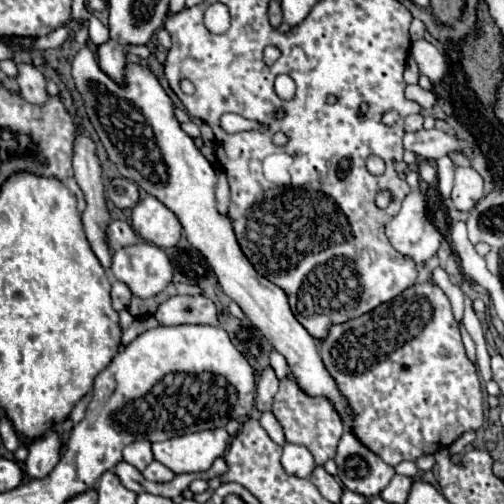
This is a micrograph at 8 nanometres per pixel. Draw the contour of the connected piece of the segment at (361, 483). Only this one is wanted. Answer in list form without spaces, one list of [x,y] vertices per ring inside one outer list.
[[[350,430],[342,434],[334,460],[342,484],[364,498],[378,496],[394,476],[394,468],[368,450]]]

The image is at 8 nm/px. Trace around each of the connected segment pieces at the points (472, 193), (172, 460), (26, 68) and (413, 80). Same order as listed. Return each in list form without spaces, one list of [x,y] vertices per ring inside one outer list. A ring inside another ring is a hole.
[[[456,168],[456,182],[452,190],[452,200],[458,210],[472,210],[482,198],[484,182],[474,168]]]
[[[218,428],[176,436],[166,442],[154,442],[152,452],[154,458],[168,466],[174,474],[204,472],[216,458],[224,456],[228,444],[228,432],[224,428]]]
[[[18,64],[18,86],[20,86],[20,94],[30,102],[30,104],[44,104],[48,98],[46,92],[46,78],[42,76],[42,72],[38,68],[34,68],[32,64]]]
[[[410,56],[410,58],[408,58],[408,62],[406,62],[406,70],[404,70],[404,80],[406,80],[408,84],[418,84],[418,76],[420,76],[420,72],[418,72],[418,66],[416,66],[414,58]]]

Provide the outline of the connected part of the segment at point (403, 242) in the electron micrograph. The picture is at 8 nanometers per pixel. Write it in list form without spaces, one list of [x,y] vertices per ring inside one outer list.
[[[412,190],[404,198],[398,216],[386,224],[386,236],[398,252],[410,256],[416,264],[426,262],[438,252],[442,234],[428,216],[426,196],[420,190]]]

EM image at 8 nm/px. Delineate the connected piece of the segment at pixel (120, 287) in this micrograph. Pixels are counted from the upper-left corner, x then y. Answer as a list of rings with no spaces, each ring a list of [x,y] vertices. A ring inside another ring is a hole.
[[[114,280],[114,282],[112,282],[112,306],[114,306],[114,310],[120,312],[120,310],[128,308],[130,300],[132,300],[130,288],[128,288],[124,282]]]

